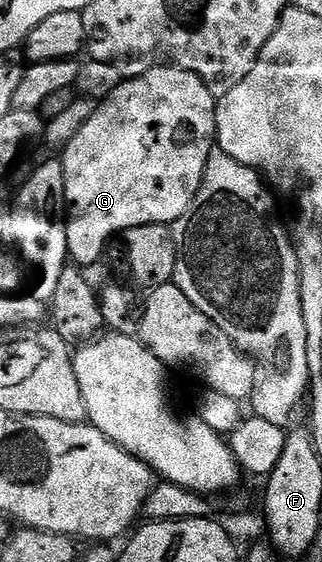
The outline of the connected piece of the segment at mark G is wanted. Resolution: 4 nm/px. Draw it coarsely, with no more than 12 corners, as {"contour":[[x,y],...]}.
{"contour":[[156,67],[59,159],[83,269],[112,235],[187,214],[218,96]]}

